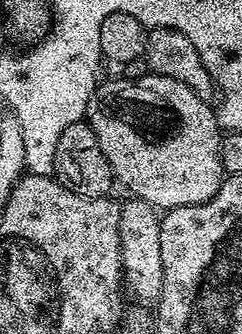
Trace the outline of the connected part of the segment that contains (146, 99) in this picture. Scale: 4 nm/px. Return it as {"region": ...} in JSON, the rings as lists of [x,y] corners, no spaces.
{"region":[[[149,73],[141,76],[141,80],[116,78],[116,82],[96,85],[85,115],[97,136],[97,144],[101,144],[101,152],[105,152],[105,160],[109,160],[109,168],[115,173],[116,183],[163,212],[213,200],[225,175],[219,151],[221,127],[212,103],[169,76]]]}

